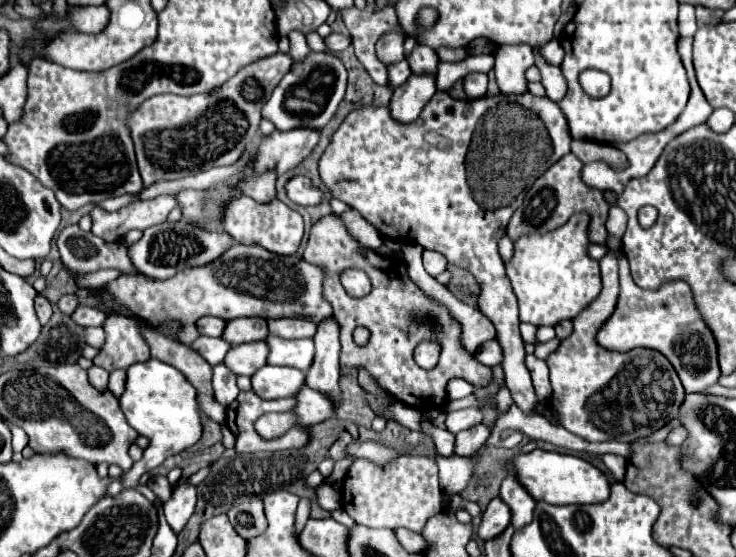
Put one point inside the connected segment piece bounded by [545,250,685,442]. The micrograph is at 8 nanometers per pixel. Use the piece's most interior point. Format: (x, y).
(598, 395)

